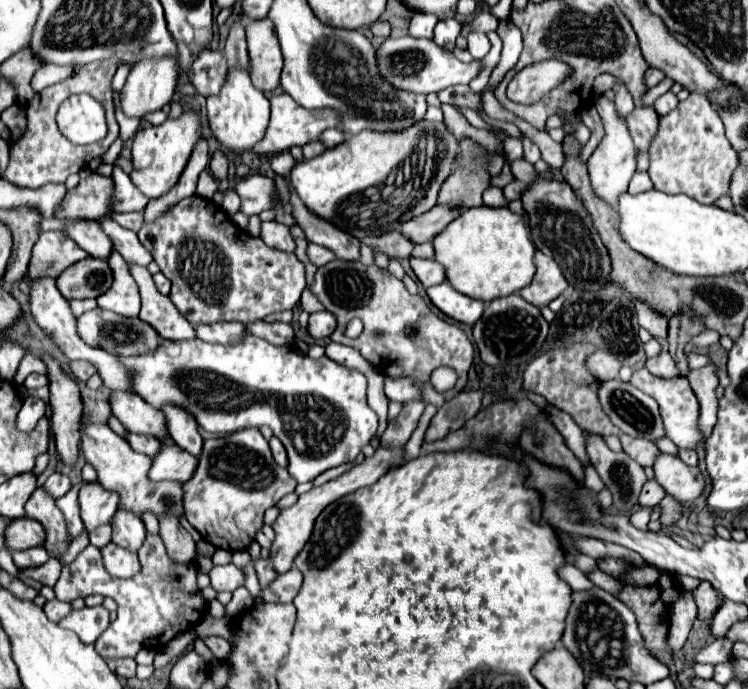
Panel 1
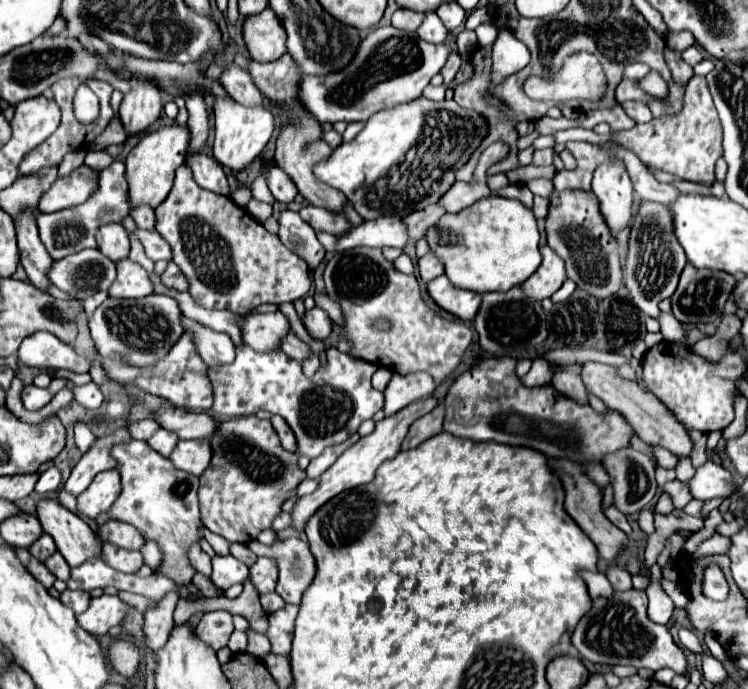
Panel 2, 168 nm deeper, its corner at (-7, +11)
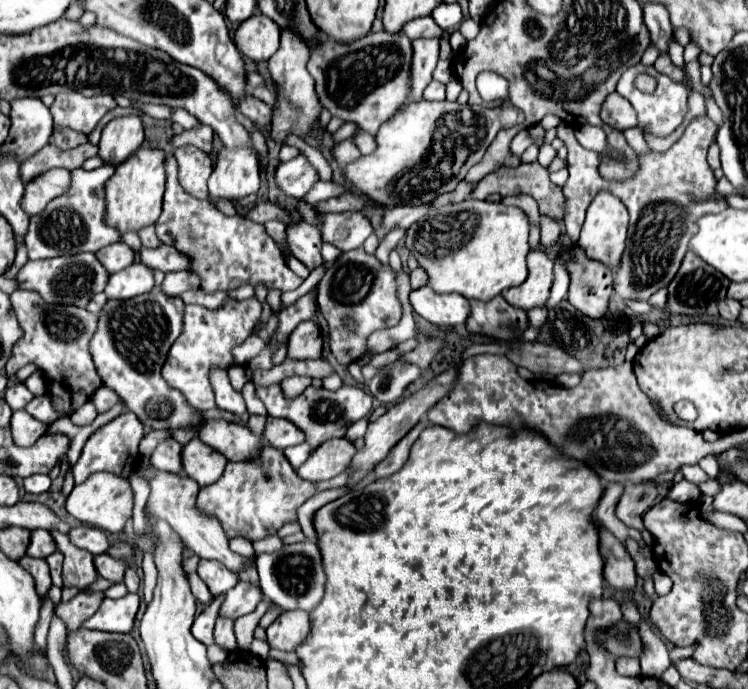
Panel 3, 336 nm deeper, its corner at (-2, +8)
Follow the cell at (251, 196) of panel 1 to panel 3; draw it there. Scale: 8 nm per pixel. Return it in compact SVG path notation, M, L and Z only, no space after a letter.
M296 156L294 160L280 162L276 170L276 184L292 198L302 198L318 182L316 168L306 160L306 156Z

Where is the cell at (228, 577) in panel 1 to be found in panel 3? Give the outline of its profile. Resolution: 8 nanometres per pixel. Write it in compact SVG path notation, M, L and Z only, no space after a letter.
M200 560L198 576L206 582L214 596L218 596L220 592L228 592L238 582L238 576L228 572L228 568L224 568L224 564L216 560Z

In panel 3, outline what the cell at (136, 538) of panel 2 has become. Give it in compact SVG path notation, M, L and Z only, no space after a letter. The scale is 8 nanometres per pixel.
M78 526L70 530L70 542L78 548L84 548L88 552L96 554L104 554L108 550L108 538L100 528L92 528L92 526Z

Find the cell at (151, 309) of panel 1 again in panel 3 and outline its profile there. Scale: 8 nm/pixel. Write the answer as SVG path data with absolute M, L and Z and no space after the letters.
M214 370L212 372L212 386L214 386L214 392L216 392L216 406L220 410L226 410L226 412L232 412L232 414L238 414L238 416L242 416L246 412L244 398L242 398L240 392L236 392L230 386L226 370Z

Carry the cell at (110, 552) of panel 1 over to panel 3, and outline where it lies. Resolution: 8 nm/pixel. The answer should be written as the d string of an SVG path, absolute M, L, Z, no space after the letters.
M108 554L94 556L94 566L96 566L98 574L102 578L106 578L108 582L116 584L116 582L120 582L124 578L124 570L126 570L124 562L120 562L120 560L116 560L116 558L108 556Z

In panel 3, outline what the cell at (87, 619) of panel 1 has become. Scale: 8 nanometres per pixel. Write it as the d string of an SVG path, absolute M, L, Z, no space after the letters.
M126 594L124 598L106 598L100 610L82 626L104 632L130 632L138 612L138 594Z

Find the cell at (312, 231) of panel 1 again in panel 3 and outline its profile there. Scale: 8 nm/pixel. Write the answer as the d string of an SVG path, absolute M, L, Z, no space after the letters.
M282 28L280 48L268 62L268 70L272 74L274 88L276 88L276 100L278 100L278 104L274 108L274 118L272 118L272 138L276 142L282 142L284 136L290 132L304 138L308 134L308 130L312 128L312 124L320 116L322 104L316 96L314 80L306 70L308 56L310 56L310 46L306 44L306 40L302 36L298 36L294 30Z

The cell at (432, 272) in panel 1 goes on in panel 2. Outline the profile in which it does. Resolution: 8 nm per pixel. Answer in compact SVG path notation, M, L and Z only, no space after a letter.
M427 253L419 259L419 275L425 283L429 283L431 279L435 279L437 275L443 275L443 273L445 273L445 267L437 257L433 257L433 253Z

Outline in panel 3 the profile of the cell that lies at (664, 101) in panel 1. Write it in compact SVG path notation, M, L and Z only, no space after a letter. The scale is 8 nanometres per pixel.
M650 4L644 6L644 22L650 30L652 42L660 48L660 52L668 52L668 42L672 38L672 24L668 20L668 10L662 4Z

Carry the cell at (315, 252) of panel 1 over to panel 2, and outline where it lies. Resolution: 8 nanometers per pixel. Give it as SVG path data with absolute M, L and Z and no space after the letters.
M379 217L377 221L365 221L359 227L349 229L345 235L337 237L337 251L353 247L397 247L407 243L405 225L399 217Z

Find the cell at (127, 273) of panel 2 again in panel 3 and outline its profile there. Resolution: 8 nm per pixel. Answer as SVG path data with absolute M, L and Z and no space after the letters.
M132 264L110 276L104 294L108 298L132 298L150 292L154 286L154 274L144 264Z

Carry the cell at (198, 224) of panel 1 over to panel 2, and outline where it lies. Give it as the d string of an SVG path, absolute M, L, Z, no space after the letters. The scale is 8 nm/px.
M181 165L175 173L175 183L167 199L155 209L155 229L171 245L173 261L179 265L189 281L189 295L205 309L227 309L237 315L247 315L263 303L293 303L303 299L311 287L309 265L293 251L289 251L277 235L269 233L257 219L249 217L233 199L201 189L187 165Z

